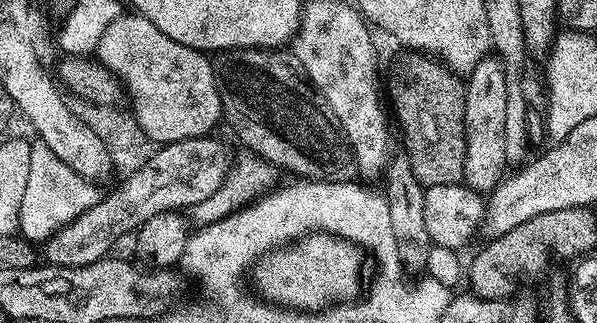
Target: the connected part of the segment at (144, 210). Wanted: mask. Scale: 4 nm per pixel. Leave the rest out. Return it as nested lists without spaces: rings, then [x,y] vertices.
[[[214,135],[189,137],[183,141],[172,141],[155,148],[154,154],[148,163],[144,164],[144,167],[125,174],[123,181],[126,182],[120,189],[114,190],[107,197],[105,194],[95,205],[88,207],[88,211],[84,211],[67,225],[55,228],[51,232],[54,234],[46,241],[45,264],[58,265],[61,269],[71,269],[96,263],[110,256],[113,243],[120,238],[120,235],[141,229],[144,223],[148,223],[148,219],[152,219],[152,215],[186,211],[196,203],[204,203],[204,199],[216,195],[216,191],[220,191],[220,187],[225,184],[226,178],[232,172],[230,153],[226,150],[225,143],[217,141],[216,138],[217,136]]]

